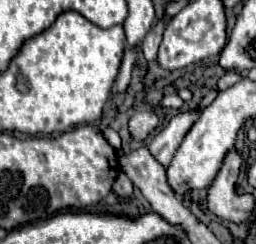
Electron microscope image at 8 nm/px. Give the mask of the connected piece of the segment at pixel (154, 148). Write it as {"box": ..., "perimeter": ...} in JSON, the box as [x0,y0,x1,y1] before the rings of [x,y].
{"box":[149,109,199,167],"perimeter":[[[191,109],[191,111],[183,111],[179,115],[175,115],[167,127],[163,131],[159,131],[151,141],[149,141],[149,151],[153,153],[153,157],[167,167],[175,155],[175,151],[179,149],[183,137],[187,135],[187,131],[193,127],[193,123],[197,121],[199,111]]]}

